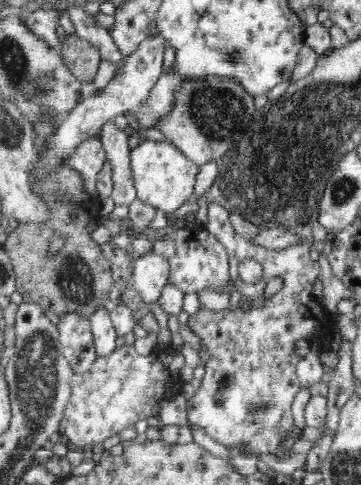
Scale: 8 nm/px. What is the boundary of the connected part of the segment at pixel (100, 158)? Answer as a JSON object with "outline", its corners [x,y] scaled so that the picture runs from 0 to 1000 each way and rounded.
{"outline":[[[274,282],[241,289],[219,309],[197,322],[191,348],[219,357],[235,396],[260,398],[266,394],[269,361],[296,328],[291,303]]]}

